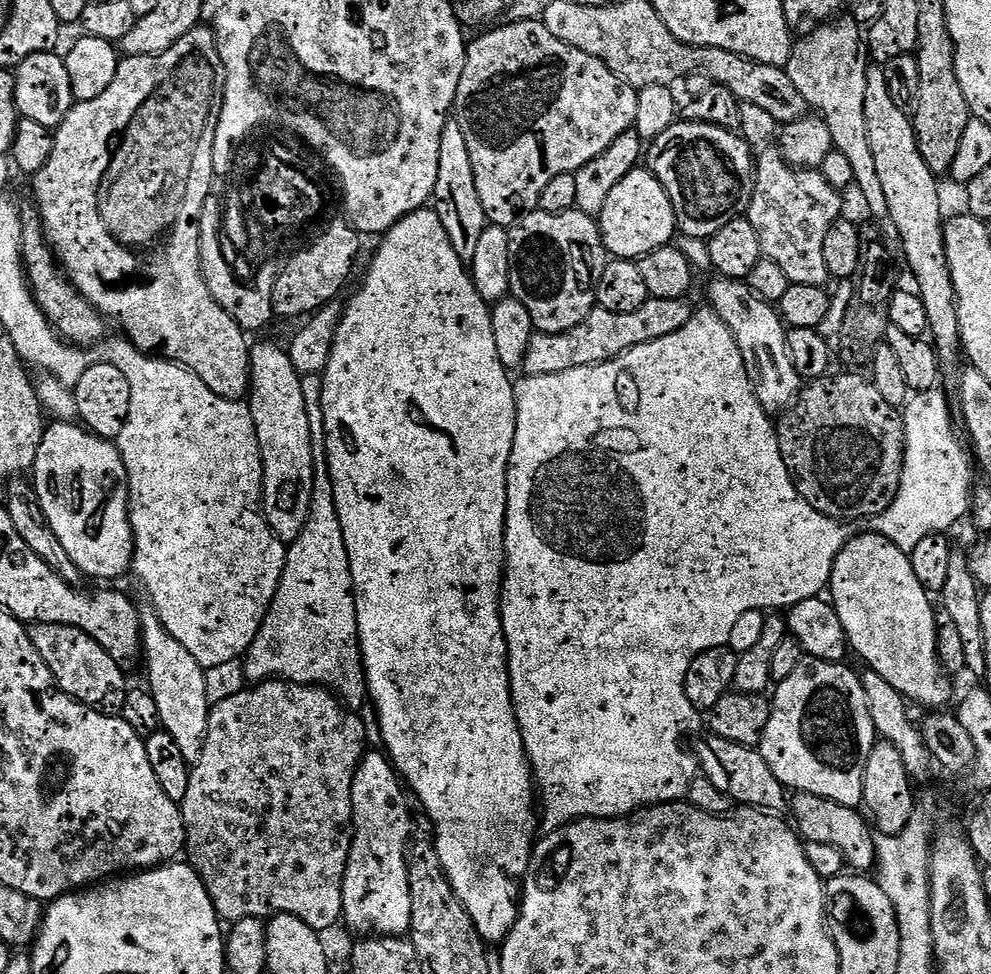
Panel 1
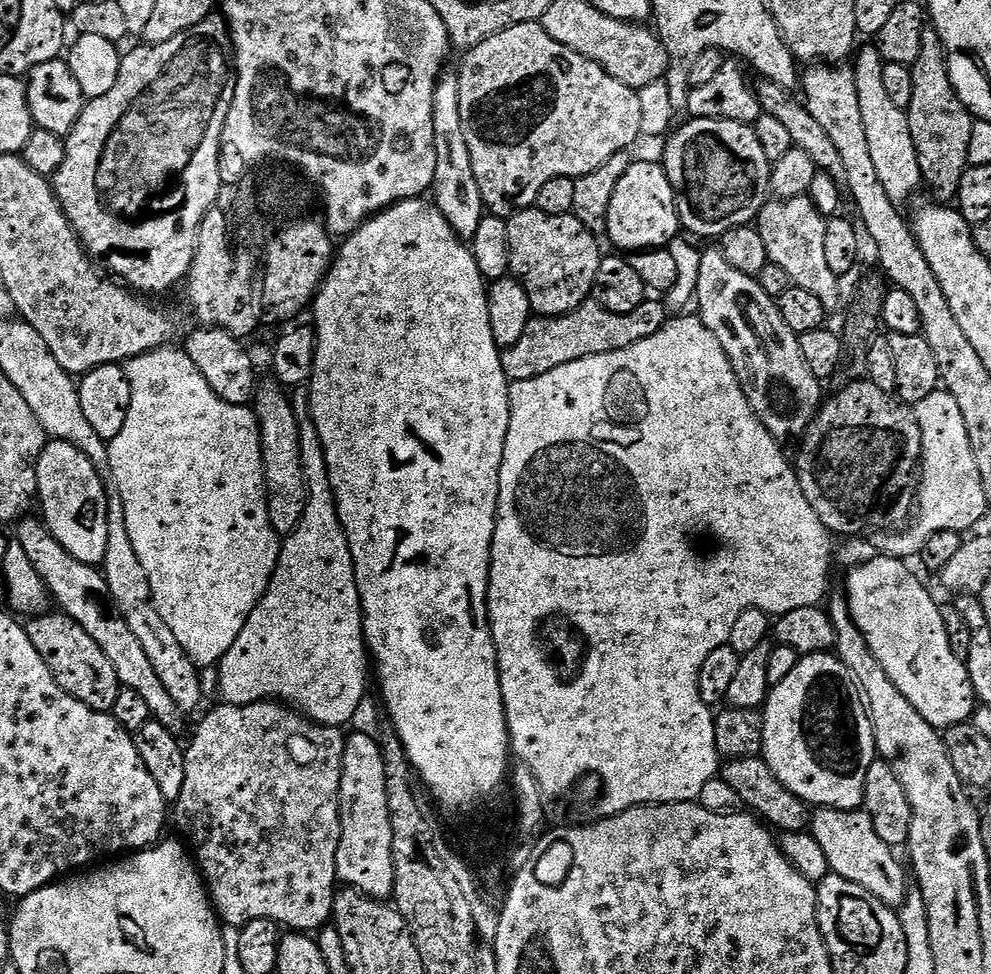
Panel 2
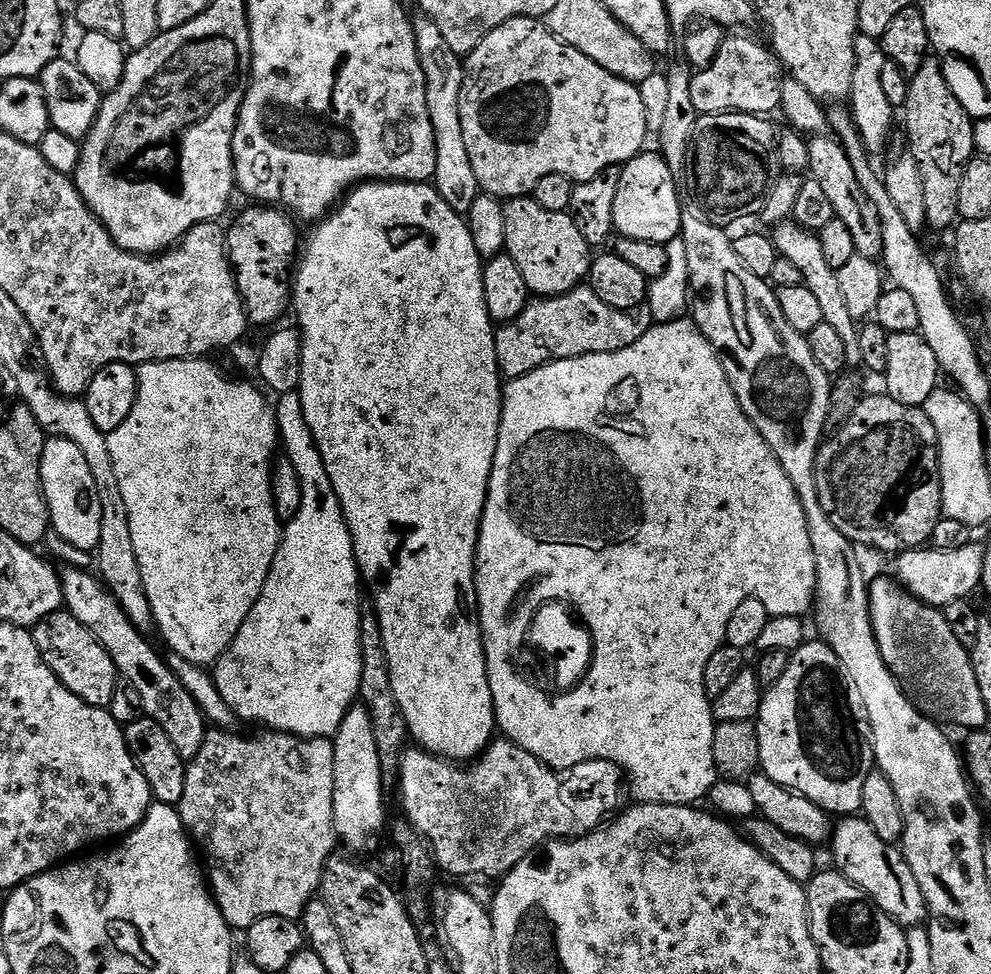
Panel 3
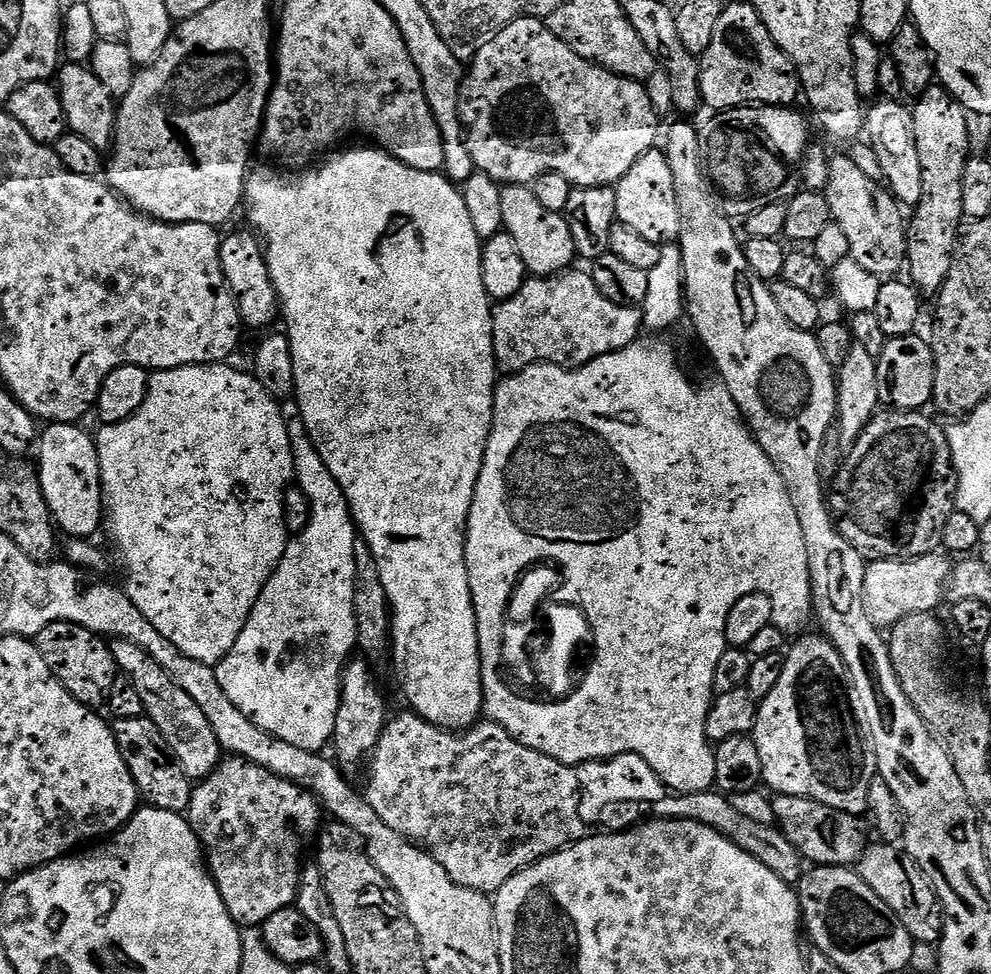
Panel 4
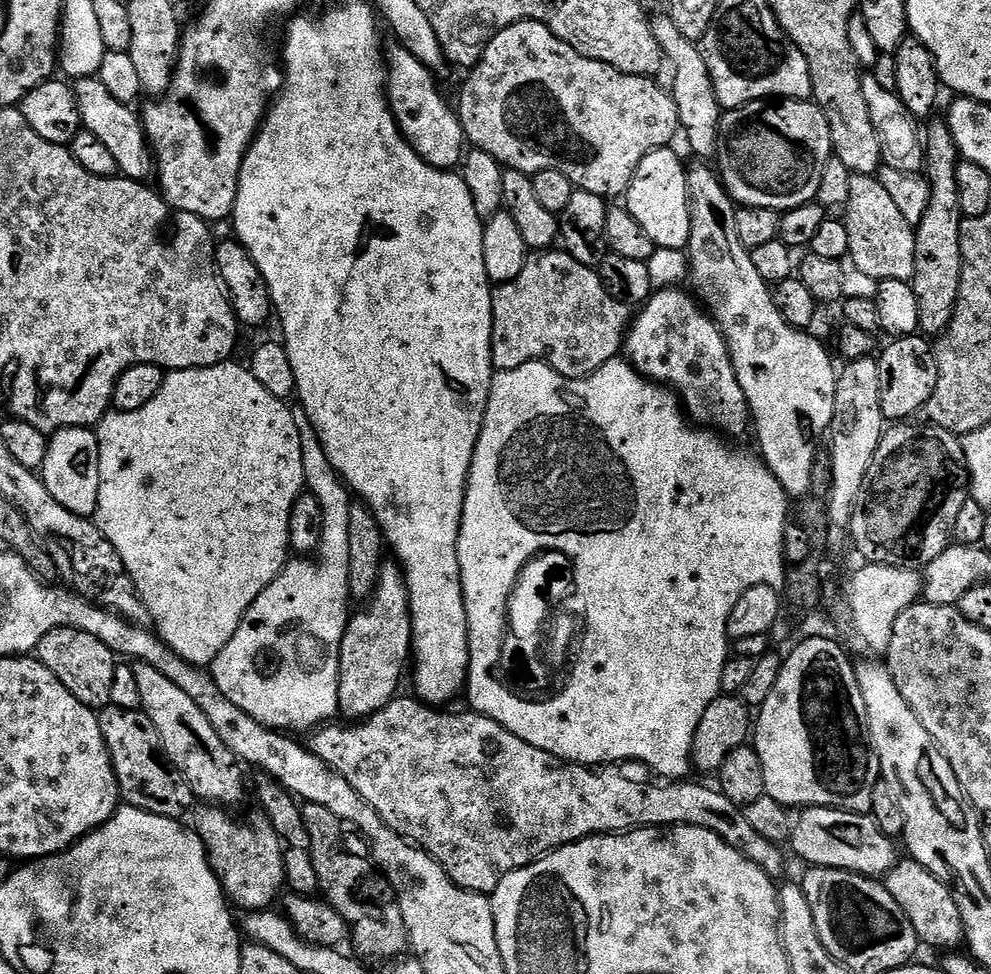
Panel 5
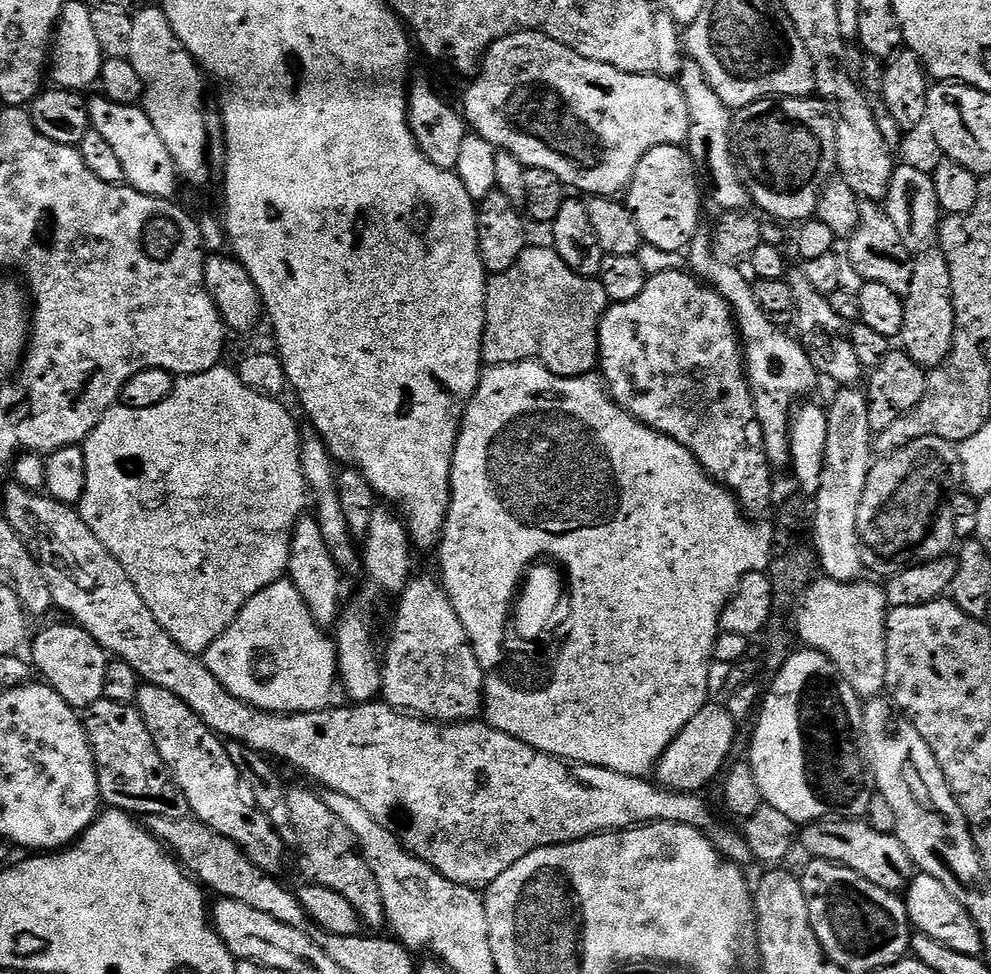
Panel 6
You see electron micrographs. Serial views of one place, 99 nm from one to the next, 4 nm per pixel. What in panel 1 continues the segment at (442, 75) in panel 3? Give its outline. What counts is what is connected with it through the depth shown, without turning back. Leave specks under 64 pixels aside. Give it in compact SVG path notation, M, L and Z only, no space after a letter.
M450 122L446 130L442 130L434 211L442 218L442 226L446 226L446 234L450 234L450 246L454 246L458 258L465 262L472 261L486 221L482 210L482 198L478 198L478 186L474 186L474 166L470 166L470 150L466 150L466 138L454 122Z

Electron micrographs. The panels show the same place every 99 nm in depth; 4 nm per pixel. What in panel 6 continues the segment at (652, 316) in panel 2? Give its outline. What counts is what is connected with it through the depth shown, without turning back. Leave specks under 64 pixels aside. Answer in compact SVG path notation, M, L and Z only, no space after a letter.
M529 246L524 249L524 253L520 255L518 262L514 262L514 266L510 266L510 270L497 272L489 279L488 289L486 290L486 322L484 323L484 364L488 366L493 364L517 364L523 360L533 359L549 368L555 376L587 376L595 373L600 362L600 343L598 342L600 323L606 314L609 303L606 290L600 285L599 279L583 276L574 270L570 270L570 266L566 266L566 262L562 262L562 258L556 253L556 249L551 246L545 246L545 248Z

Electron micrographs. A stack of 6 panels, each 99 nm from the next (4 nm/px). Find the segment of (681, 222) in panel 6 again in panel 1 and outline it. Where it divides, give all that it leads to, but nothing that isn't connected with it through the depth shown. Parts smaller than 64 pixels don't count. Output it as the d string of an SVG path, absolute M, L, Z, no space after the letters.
M637 166L633 172L626 174L626 178L622 178L622 182L618 182L618 186L614 186L610 198L606 198L606 206L602 206L598 223L604 249L608 252L609 257L618 260L639 261L641 256L650 254L659 248L667 248L673 243L672 235L677 235L678 232L674 206L666 194L662 182L658 182L658 178L654 178L654 174L644 166Z

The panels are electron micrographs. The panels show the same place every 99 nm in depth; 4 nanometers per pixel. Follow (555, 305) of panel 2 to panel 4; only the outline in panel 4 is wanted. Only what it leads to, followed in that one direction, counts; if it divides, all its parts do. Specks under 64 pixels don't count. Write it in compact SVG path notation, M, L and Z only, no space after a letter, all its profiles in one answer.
M523 184L501 187L500 209L503 231L512 236L525 269L533 277L554 276L573 267L572 260L577 259L577 254L566 218L561 213L551 212L536 201L531 187Z

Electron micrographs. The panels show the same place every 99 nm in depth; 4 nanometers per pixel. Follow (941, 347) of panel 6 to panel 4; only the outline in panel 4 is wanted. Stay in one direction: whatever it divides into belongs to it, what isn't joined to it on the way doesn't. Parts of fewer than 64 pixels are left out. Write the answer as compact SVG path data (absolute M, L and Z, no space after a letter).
M931 86L919 93L917 104L911 105L912 125L914 126L914 142L918 146L918 162L922 168L920 178L920 199L915 201L916 213L910 216L906 224L908 234L908 255L906 272L909 272L911 283L921 293L939 293L944 281L948 279L948 271L952 265L952 253L958 243L961 231L960 220L965 219L962 210L962 174L966 170L966 162L970 158L968 147L972 144L972 136L968 133L969 113L943 86Z

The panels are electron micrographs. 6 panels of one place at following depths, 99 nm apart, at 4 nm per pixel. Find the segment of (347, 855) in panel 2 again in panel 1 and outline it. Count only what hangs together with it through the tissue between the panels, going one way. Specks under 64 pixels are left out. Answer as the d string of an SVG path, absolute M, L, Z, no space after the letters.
M365 751L354 774L352 845L342 886L342 920L360 932L356 934L404 936L412 926L408 841L414 816L408 813L409 797L391 760L383 751L372 751Z

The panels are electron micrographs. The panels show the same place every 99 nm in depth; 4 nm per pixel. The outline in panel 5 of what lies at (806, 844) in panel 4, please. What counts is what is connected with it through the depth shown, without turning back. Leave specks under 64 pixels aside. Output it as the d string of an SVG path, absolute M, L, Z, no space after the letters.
M802 808L795 817L790 845L805 860L805 865L817 868L840 868L869 878L887 877L898 862L893 837L882 834L871 815L844 812L840 808Z

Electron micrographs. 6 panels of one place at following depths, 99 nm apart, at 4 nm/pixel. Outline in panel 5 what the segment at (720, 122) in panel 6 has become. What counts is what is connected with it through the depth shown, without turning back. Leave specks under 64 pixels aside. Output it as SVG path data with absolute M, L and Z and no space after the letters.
M664 14L657 20L655 17L651 21L651 26L654 38L659 42L661 52L664 53L664 58L674 62L675 69L678 70L671 93L678 106L682 136L688 139L688 144L692 147L691 155L696 158L715 157L722 109L714 94L710 70L706 70L704 53L693 40L686 38L686 34L678 31L678 26L674 26L671 15Z

